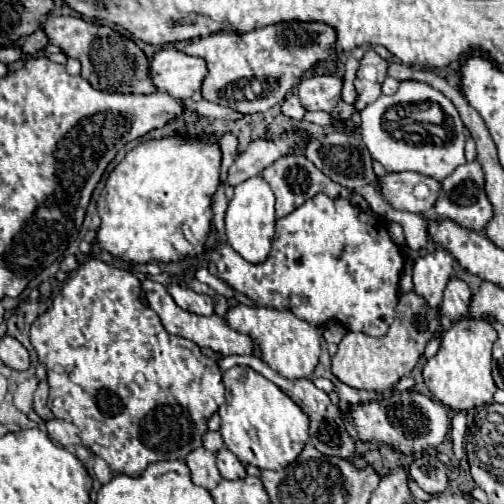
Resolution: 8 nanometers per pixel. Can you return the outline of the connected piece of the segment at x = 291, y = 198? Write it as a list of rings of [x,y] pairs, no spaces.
[[[285,155],[283,159],[277,159],[269,167],[265,167],[261,175],[269,183],[269,187],[273,189],[273,193],[277,197],[277,203],[275,203],[277,217],[289,215],[293,209],[297,209],[299,205],[303,205],[307,199],[311,199],[317,193],[325,193],[331,197],[349,197],[351,195],[349,189],[333,183],[327,175],[323,175],[305,155]]]

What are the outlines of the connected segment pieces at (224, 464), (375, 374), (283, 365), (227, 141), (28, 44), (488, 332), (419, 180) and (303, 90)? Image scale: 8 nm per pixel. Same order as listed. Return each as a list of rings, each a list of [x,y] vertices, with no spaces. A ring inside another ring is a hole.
[[[225,447],[217,451],[217,469],[223,479],[243,479],[247,475],[241,461]]]
[[[413,291],[403,293],[397,305],[395,323],[389,327],[387,335],[375,339],[363,333],[349,331],[339,343],[339,349],[331,363],[331,371],[339,381],[349,387],[381,393],[385,389],[391,389],[401,377],[409,375],[417,365],[419,357],[423,355],[425,345],[441,333],[441,311],[427,307],[427,303],[423,303],[423,297],[415,295]]]
[[[237,305],[229,309],[225,319],[231,329],[247,333],[259,343],[261,359],[281,377],[301,379],[313,373],[321,354],[322,334],[317,326],[295,317],[291,311],[277,311],[269,307],[249,307],[249,305]]]
[[[225,133],[221,137],[221,151],[223,151],[223,163],[221,163],[221,179],[225,181],[225,175],[227,175],[227,169],[231,167],[231,163],[235,161],[237,157],[237,137],[235,133]]]
[[[37,29],[35,33],[31,33],[31,35],[25,37],[21,49],[27,55],[35,55],[35,53],[41,53],[45,49],[45,45],[47,45],[47,35],[41,29]]]
[[[459,319],[449,331],[445,331],[441,335],[441,347],[437,355],[423,367],[425,385],[433,397],[457,411],[469,411],[473,407],[491,403],[497,389],[491,377],[491,347],[495,339],[495,329],[485,319]]]
[[[411,171],[389,173],[379,179],[379,185],[383,197],[401,211],[425,215],[439,197],[439,181]]]
[[[313,75],[301,79],[297,85],[297,95],[307,111],[327,111],[331,113],[341,101],[343,81],[337,75]]]

